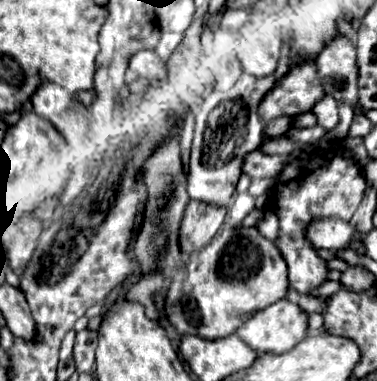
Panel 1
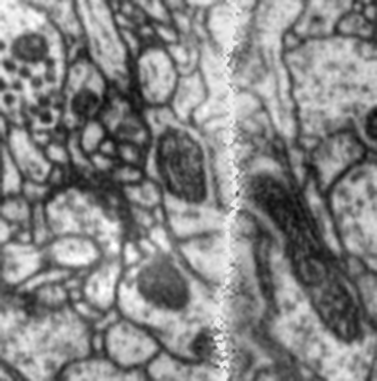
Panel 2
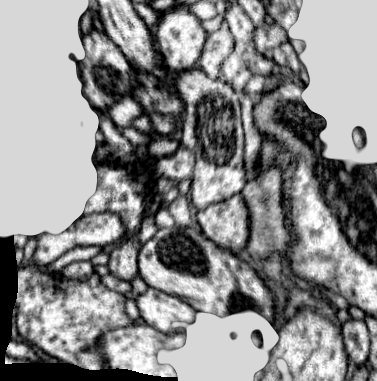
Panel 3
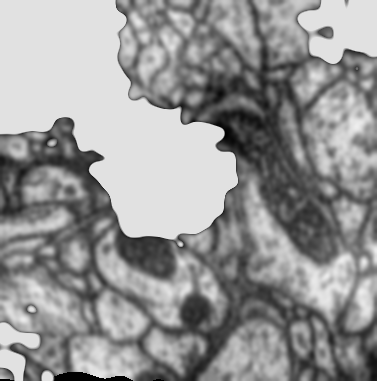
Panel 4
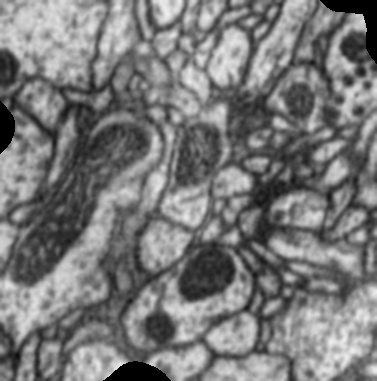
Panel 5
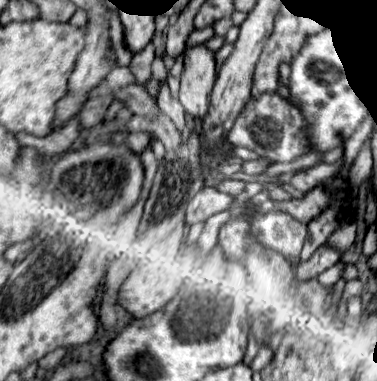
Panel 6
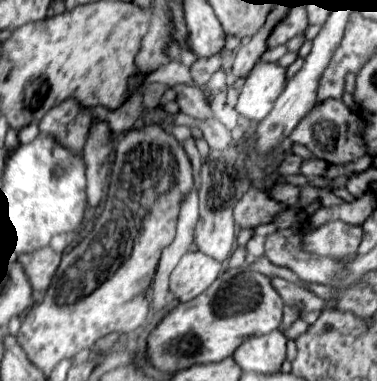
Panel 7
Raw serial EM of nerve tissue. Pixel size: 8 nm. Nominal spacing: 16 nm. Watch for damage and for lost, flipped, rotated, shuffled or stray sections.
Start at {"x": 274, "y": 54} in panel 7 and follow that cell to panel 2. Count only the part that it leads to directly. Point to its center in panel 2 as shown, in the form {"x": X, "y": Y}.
{"x": 166, "y": 34}

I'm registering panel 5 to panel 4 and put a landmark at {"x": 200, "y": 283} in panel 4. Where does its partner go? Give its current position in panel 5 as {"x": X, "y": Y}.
{"x": 154, "y": 301}

